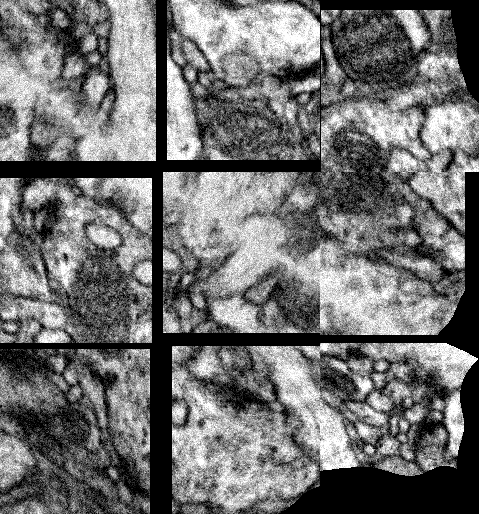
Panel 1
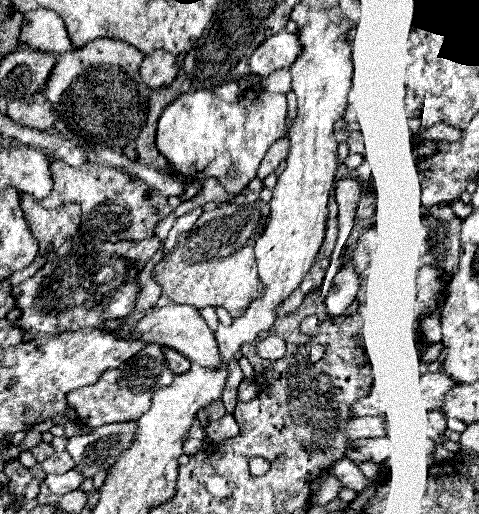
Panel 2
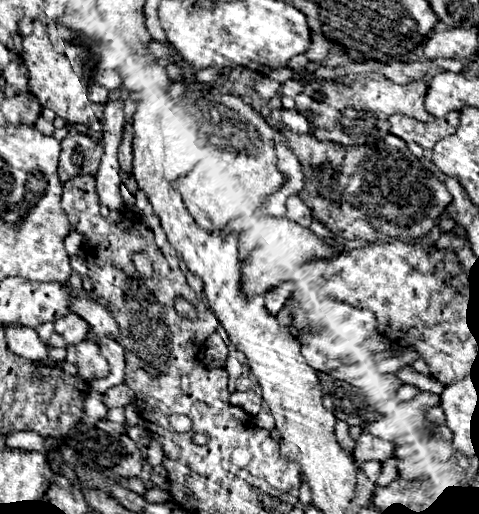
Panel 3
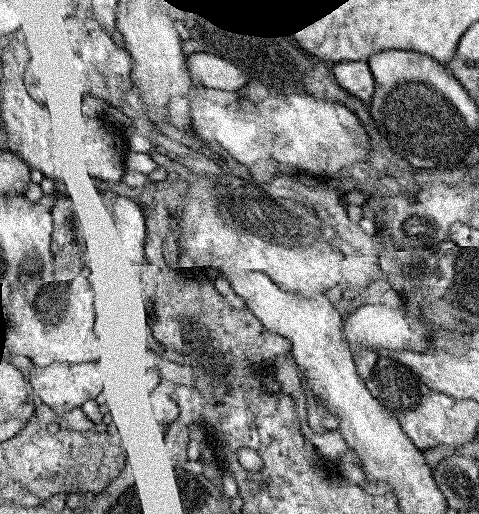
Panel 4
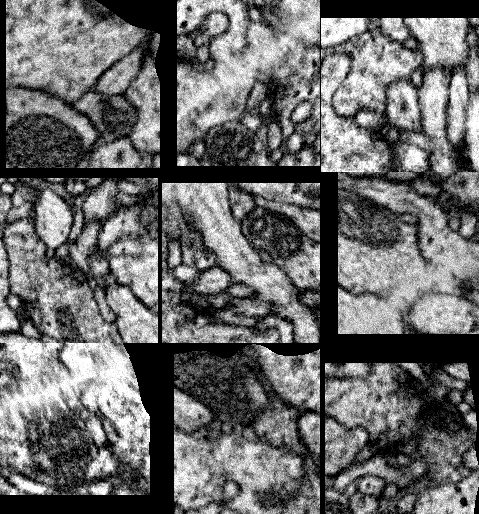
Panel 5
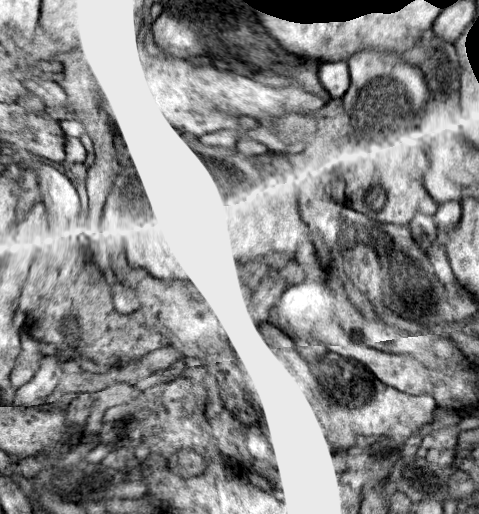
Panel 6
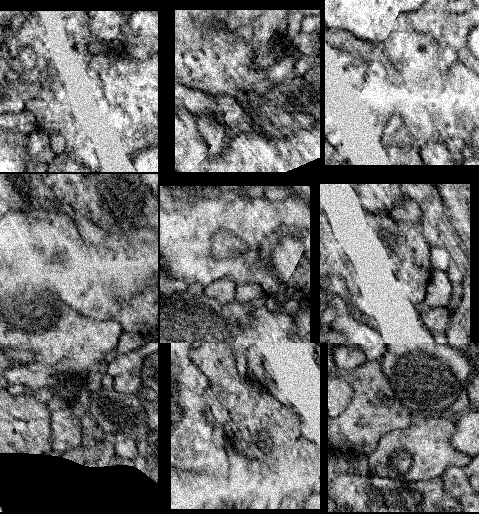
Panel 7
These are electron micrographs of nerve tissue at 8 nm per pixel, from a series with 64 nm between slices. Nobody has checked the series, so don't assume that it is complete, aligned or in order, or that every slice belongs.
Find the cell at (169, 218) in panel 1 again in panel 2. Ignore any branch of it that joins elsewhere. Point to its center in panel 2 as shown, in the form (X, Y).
(296, 297)

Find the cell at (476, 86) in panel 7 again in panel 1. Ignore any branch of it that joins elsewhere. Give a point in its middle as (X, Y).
(260, 295)

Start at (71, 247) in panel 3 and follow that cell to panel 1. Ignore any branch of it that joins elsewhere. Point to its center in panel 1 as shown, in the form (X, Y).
(38, 193)

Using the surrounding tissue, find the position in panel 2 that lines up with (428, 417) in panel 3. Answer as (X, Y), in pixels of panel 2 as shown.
(8, 480)

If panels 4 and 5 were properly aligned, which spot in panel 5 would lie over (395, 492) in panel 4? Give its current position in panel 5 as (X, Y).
(277, 329)

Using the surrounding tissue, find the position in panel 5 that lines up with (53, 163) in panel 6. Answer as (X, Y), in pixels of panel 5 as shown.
(48, 183)

